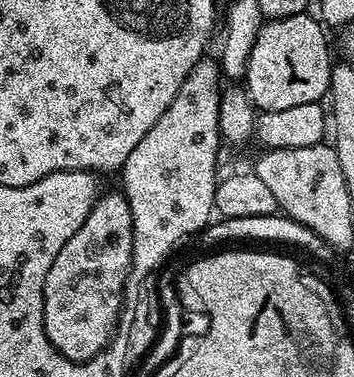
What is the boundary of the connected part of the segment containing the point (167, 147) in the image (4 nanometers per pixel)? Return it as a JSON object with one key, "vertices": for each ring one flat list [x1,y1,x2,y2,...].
{"vertices":[[209,60,198,62,184,84,180,84,176,100,172,100,164,116,152,124,148,136,132,148,121,168,120,190,132,208,134,229,127,291,137,292,147,285,149,278,146,277,153,270,160,269,162,261,177,248,178,242,170,230,197,235,211,221,210,214,215,213,214,190,220,178,214,175,214,169,218,166,218,113,223,89,219,63]]}

